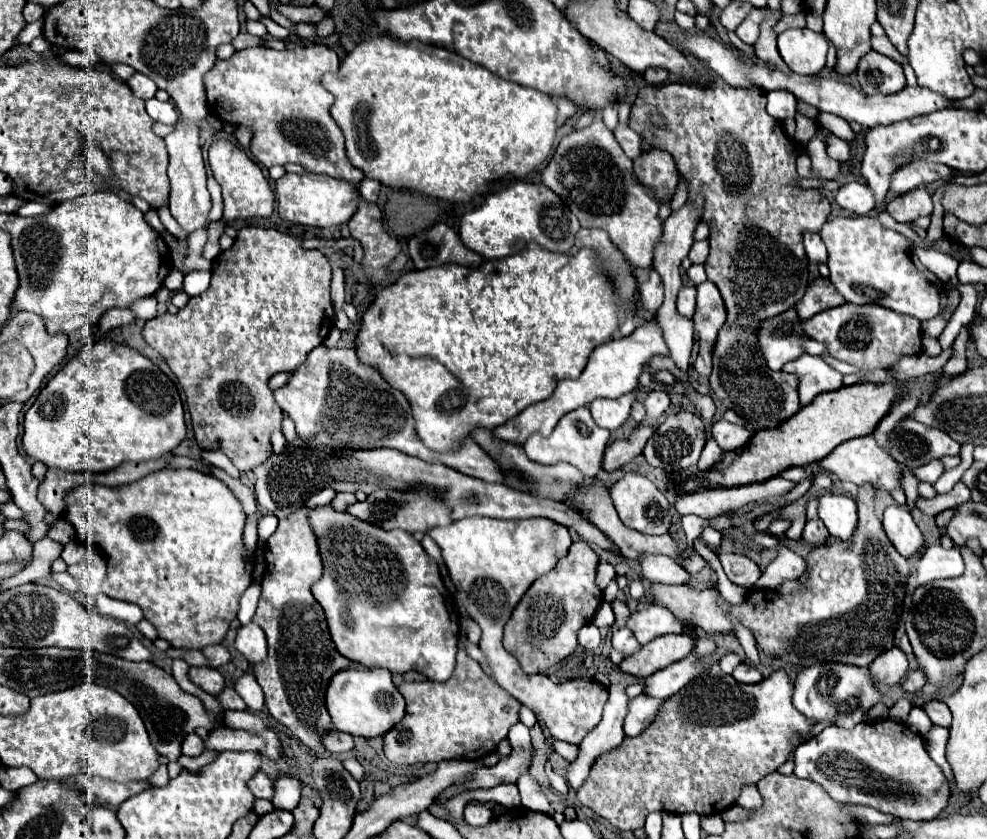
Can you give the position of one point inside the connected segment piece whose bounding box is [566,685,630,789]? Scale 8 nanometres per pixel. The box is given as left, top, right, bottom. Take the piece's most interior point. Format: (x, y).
(609, 733)

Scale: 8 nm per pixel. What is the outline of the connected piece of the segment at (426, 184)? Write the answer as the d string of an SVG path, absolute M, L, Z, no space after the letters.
M372 37L356 45L342 61L338 77L326 73L322 83L336 97L332 119L346 137L346 155L354 167L388 187L412 189L446 201L468 203L474 195L488 193L492 181L506 175L524 177L550 155L556 139L558 105L554 95L506 81L454 51L422 41Z

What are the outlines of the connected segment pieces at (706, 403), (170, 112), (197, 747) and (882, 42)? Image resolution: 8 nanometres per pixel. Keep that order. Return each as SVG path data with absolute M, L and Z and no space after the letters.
M688 389L686 396L694 404L706 421L712 421L716 412L715 404L709 395L702 395L695 389Z
M156 97L146 101L146 111L154 121L160 121L160 123L166 123L166 125L174 125L178 121L178 113L176 113L174 105L172 103L162 103Z
M190 733L184 743L182 743L182 755L190 755L190 757L196 757L204 751L204 743L202 739L196 735L196 733Z
M872 35L870 45L872 45L874 51L878 51L878 53L882 53L882 55L888 55L890 59L894 59L894 61L898 61L898 63L902 63L902 65L908 63L908 61L896 51L896 47L886 39L886 35L884 35L884 37L874 37L874 35Z

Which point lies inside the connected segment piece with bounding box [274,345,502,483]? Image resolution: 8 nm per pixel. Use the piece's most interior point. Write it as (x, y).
(335, 400)

